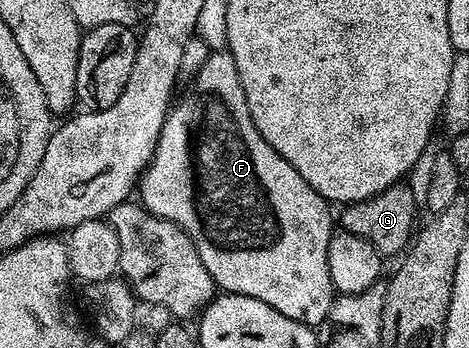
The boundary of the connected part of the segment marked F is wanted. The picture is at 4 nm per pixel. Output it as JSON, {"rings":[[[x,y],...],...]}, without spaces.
{"rings":[[[231,52],[209,53],[206,64],[202,64],[189,86],[192,87],[185,92],[184,99],[179,99],[164,118],[152,160],[140,176],[139,201],[147,213],[170,220],[190,235],[198,256],[202,256],[202,264],[206,264],[206,272],[210,272],[221,291],[254,296],[262,304],[278,308],[290,320],[319,327],[326,320],[334,297],[328,259],[334,229],[333,207],[254,128],[238,80],[238,64],[234,64]]]}

